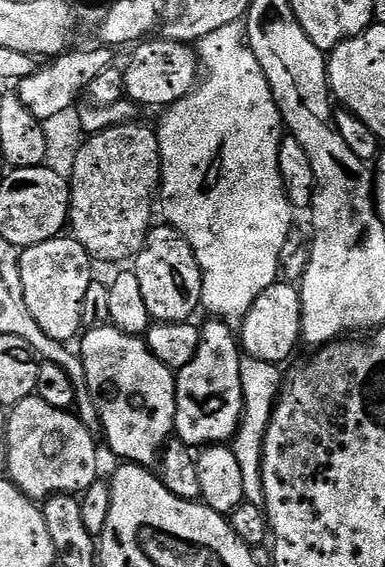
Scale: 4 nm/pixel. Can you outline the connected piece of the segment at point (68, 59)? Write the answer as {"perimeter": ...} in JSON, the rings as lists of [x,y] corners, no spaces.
{"perimeter":[[[98,45],[95,51],[74,51],[67,50],[65,53],[51,58],[49,61],[43,62],[36,73],[32,73],[32,77],[24,77],[16,85],[16,94],[20,101],[24,101],[24,107],[28,109],[28,113],[32,113],[32,117],[36,117],[39,121],[53,117],[56,113],[64,113],[64,109],[74,107],[77,99],[83,98],[84,92],[89,88],[92,81],[96,81],[96,77],[100,77],[100,73],[104,73],[104,69],[108,69],[114,62],[115,53],[109,46]]]}

